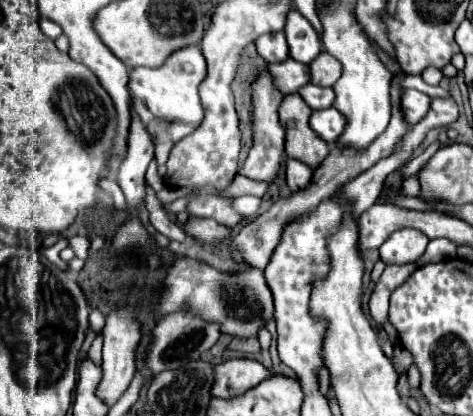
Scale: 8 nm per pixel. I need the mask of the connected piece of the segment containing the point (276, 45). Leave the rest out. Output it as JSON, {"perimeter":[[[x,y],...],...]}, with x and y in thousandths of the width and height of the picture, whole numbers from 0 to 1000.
{"perimeter":[[[584,77],[584,82],[558,82],[541,96],[541,115],[545,130],[567,149],[600,149],[613,139],[613,120],[609,120],[609,101],[600,77]]]}

